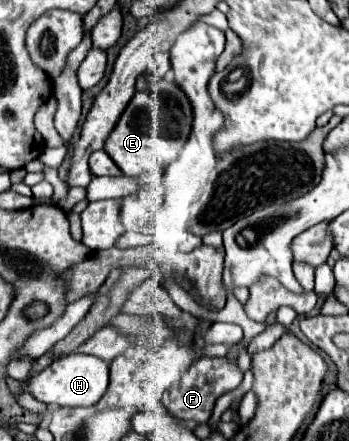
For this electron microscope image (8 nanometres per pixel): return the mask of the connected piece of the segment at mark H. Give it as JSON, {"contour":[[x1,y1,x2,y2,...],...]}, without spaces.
{"contour":[[88,354,62,356,28,382,28,390,38,402,56,406,92,406,104,396,106,388,108,388,108,364]]}

